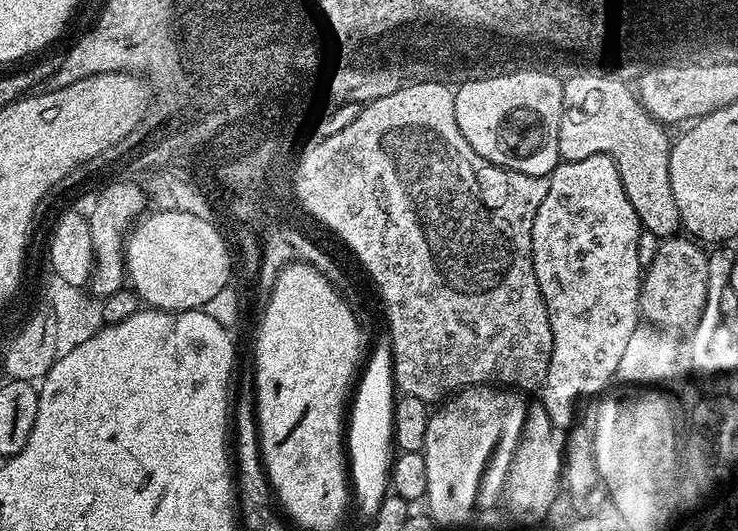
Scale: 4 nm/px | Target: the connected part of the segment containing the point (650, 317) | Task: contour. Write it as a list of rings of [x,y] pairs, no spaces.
[[[677,234],[661,239],[653,261],[642,272],[640,282],[640,311],[649,324],[665,330],[691,330],[699,321],[703,307],[706,306],[708,256],[695,239]]]

